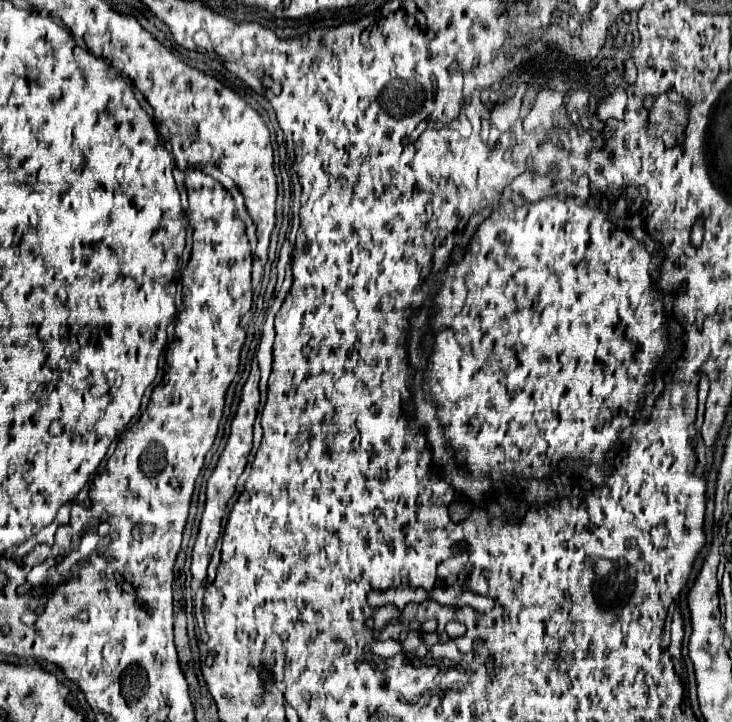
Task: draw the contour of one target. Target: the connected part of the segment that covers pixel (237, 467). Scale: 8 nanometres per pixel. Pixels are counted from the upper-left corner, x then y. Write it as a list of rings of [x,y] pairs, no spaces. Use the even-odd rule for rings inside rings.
[[[233,422],[231,424],[231,436],[227,440],[227,446],[217,462],[215,472],[211,474],[209,482],[207,482],[207,500],[205,500],[205,510],[203,510],[203,518],[201,518],[201,526],[199,526],[199,534],[193,546],[193,554],[191,554],[191,588],[197,590],[201,586],[207,584],[207,568],[211,562],[211,554],[217,546],[217,542],[221,540],[221,532],[223,532],[223,520],[229,512],[227,504],[231,500],[231,496],[235,494],[235,486],[239,476],[243,474],[245,466],[247,466],[247,458],[251,452],[251,444],[253,444],[253,422]]]

